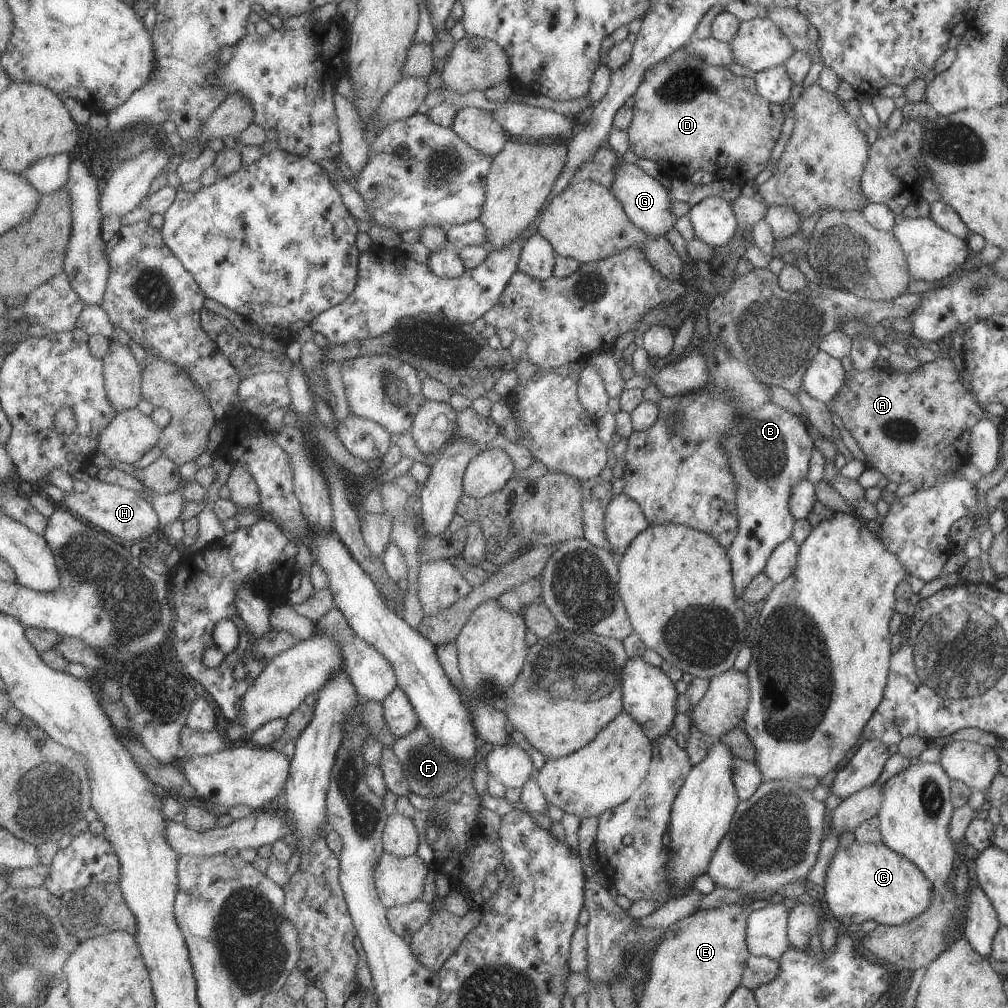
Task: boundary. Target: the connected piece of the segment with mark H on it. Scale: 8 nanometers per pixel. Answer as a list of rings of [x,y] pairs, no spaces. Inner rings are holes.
[[[96,477],[86,478],[86,482],[89,488],[84,493],[75,491],[64,494],[65,498],[61,505],[75,514],[75,518],[89,523],[97,532],[109,533],[117,544],[127,549],[137,541],[149,538],[158,530],[161,522],[157,510],[153,508],[153,504],[141,498],[137,491],[99,481]]]

